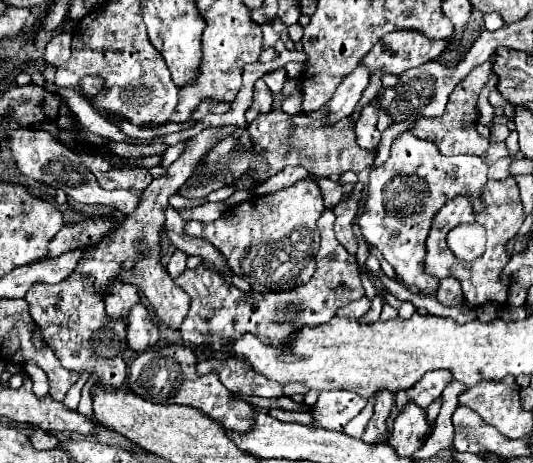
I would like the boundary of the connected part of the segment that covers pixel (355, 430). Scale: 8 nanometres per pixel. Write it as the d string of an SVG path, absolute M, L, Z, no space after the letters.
M371 397L371 399L367 401L365 409L345 425L343 431L345 431L347 435L351 435L351 437L355 437L355 439L361 439L361 435L363 435L363 431L365 431L365 421L367 421L367 417L373 415L373 413L371 413L371 411L373 411L373 401L375 401L375 399Z

